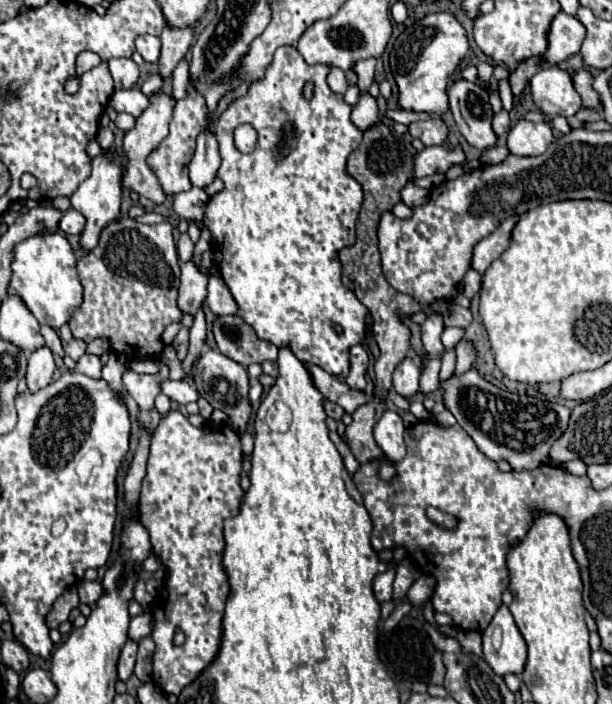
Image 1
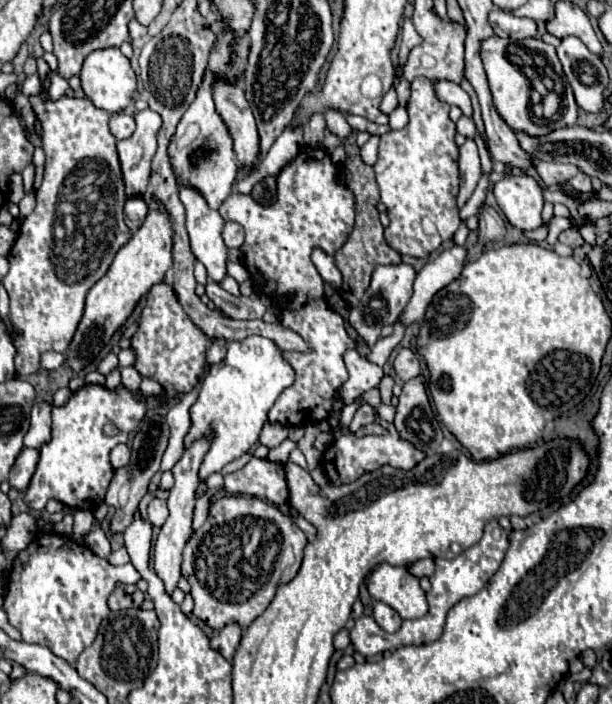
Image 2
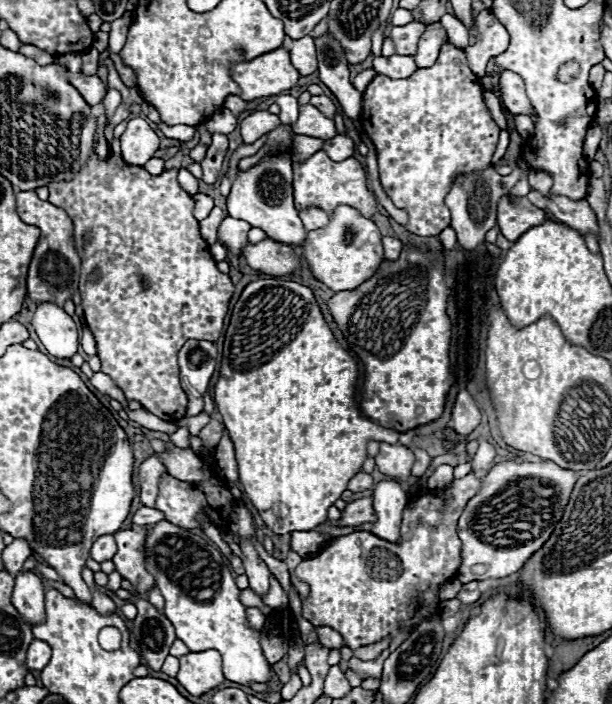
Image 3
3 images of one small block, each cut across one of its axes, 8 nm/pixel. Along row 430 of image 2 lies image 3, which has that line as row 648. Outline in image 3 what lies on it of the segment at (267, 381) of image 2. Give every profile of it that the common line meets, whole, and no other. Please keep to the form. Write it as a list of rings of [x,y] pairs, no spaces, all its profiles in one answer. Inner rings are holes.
[[[160,520],[148,530],[142,554],[146,558],[146,570],[150,570],[150,574],[156,580],[156,586],[160,588],[160,594],[166,600],[164,614],[172,622],[178,640],[182,640],[192,652],[202,652],[202,650],[210,650],[210,648],[218,650],[222,654],[222,668],[224,668],[226,680],[232,680],[236,684],[272,680],[270,664],[266,662],[266,658],[260,650],[260,642],[258,642],[260,634],[248,628],[246,606],[242,606],[238,600],[240,588],[236,586],[236,582],[228,570],[226,558],[220,554],[220,550],[214,544],[192,534],[190,530],[184,530],[166,520]]]

